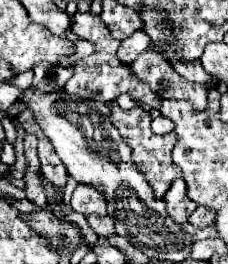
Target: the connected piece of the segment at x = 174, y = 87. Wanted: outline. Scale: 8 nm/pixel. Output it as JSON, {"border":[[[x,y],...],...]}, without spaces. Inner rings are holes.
{"border":[[[148,49],[134,59],[130,69],[138,79],[144,79],[160,97],[190,101],[194,103],[196,111],[202,111],[206,107],[210,87],[204,83],[188,83],[170,67],[168,59],[164,59],[162,53]]]}

